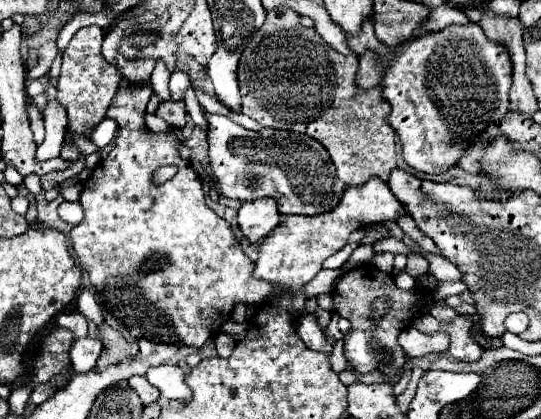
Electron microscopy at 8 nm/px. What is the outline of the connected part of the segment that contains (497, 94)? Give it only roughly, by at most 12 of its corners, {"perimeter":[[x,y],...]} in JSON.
{"perimeter":[[479,23],[383,47],[405,163],[441,175],[509,111],[511,57]]}

